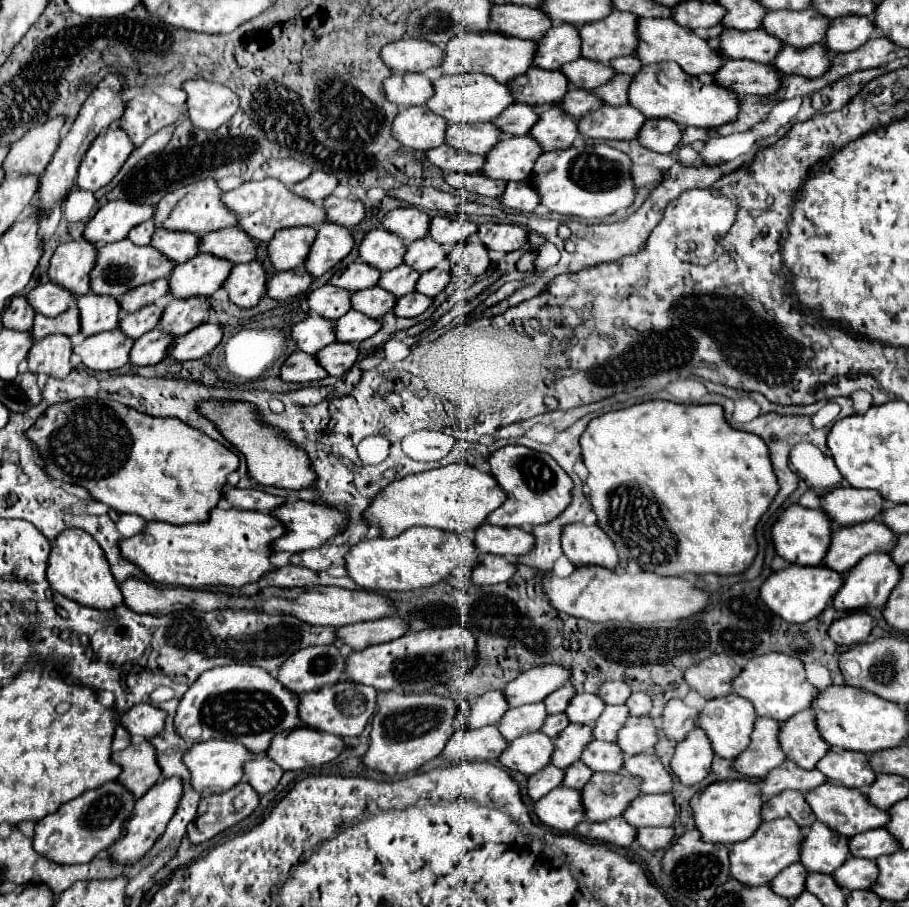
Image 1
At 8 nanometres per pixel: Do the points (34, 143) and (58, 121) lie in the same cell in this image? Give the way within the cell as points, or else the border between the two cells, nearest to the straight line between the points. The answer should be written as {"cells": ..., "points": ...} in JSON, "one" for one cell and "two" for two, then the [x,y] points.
{"cells":"one","points":[[45,134]]}

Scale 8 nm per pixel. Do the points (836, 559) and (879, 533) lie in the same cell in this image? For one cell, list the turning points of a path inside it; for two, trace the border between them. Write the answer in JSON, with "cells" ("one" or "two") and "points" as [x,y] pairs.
{"cells":"one","points":[[852,556]]}

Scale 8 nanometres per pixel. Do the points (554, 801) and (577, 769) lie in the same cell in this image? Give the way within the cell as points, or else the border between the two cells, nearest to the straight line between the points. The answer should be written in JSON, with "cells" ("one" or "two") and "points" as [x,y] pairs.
{"cells":"two","points":[[561,785],[573,790],[581,791]]}

